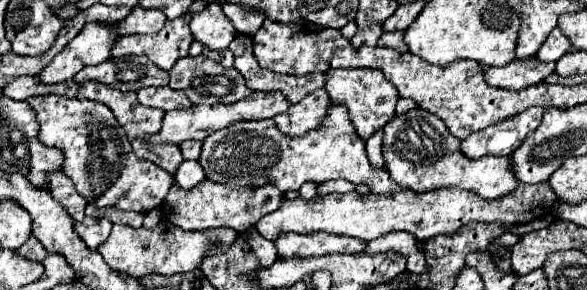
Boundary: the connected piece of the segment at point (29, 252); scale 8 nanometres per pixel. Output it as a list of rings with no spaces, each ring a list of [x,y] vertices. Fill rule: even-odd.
[[[32,235],[20,249],[18,249],[18,253],[22,255],[22,257],[26,257],[26,259],[32,259],[32,261],[42,261],[44,257],[46,257],[46,249],[42,247],[42,243]]]

